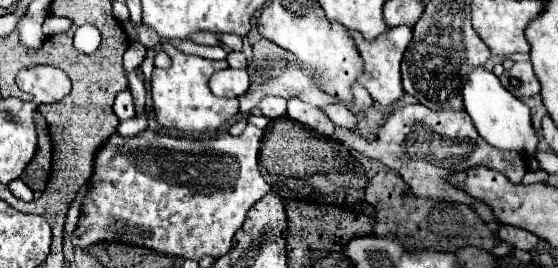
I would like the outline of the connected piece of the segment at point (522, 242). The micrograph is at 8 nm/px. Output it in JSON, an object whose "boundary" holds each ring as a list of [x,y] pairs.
{"boundary":[[[501,226],[499,236],[501,236],[501,240],[505,240],[511,246],[521,248],[521,250],[531,250],[539,242],[539,238],[535,234],[531,234],[527,230],[521,230],[517,226]]]}

